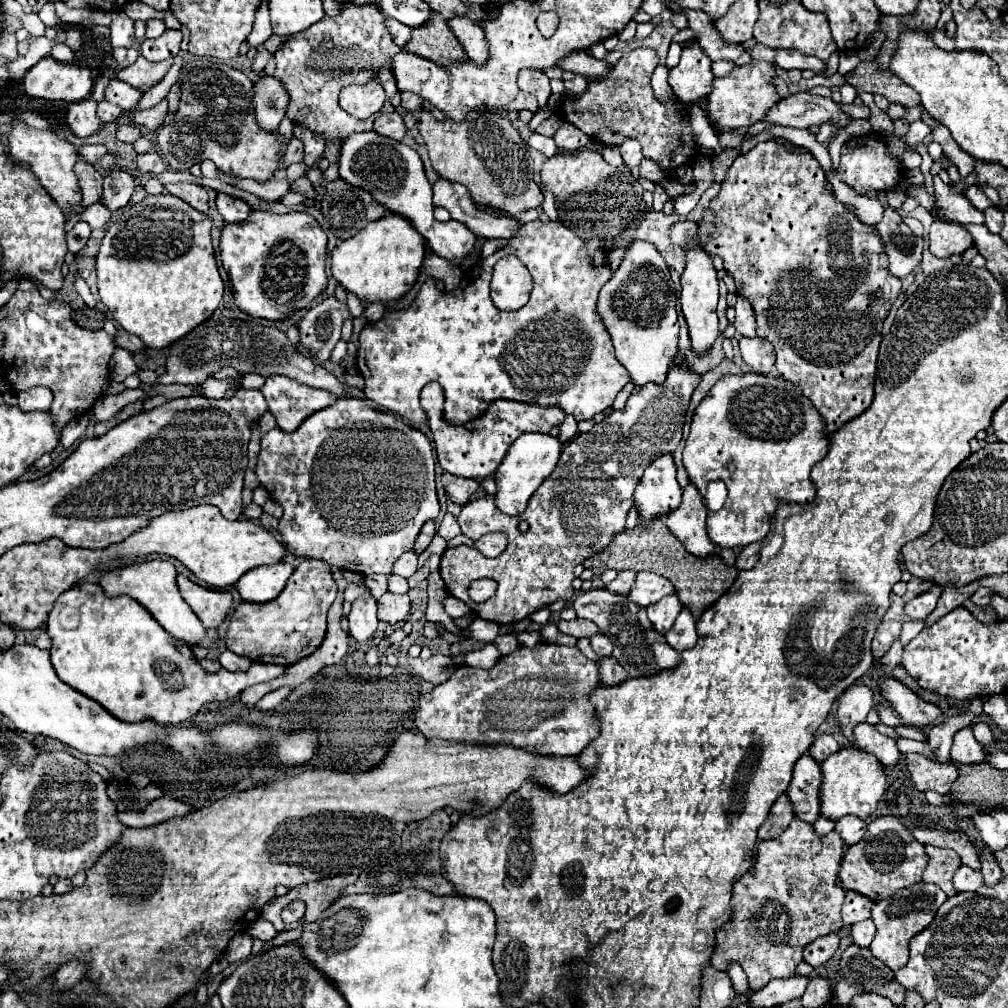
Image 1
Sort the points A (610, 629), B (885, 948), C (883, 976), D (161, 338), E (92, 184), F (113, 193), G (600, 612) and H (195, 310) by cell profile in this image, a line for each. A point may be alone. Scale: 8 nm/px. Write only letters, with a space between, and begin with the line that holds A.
A G
B
C
D H
E
F

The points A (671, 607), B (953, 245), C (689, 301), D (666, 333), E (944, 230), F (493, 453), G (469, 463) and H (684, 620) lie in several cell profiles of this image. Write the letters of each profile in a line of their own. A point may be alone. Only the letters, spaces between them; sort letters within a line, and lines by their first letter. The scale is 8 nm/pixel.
A
B E
C
D
F G
H

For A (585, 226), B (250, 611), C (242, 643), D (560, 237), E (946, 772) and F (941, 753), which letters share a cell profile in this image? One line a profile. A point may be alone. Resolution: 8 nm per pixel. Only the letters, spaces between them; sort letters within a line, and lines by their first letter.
A
B C
D
E
F

